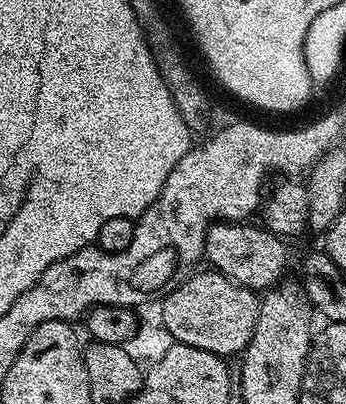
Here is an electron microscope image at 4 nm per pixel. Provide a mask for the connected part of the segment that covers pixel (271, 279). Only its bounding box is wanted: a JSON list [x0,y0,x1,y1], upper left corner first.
[205,223,287,291]

